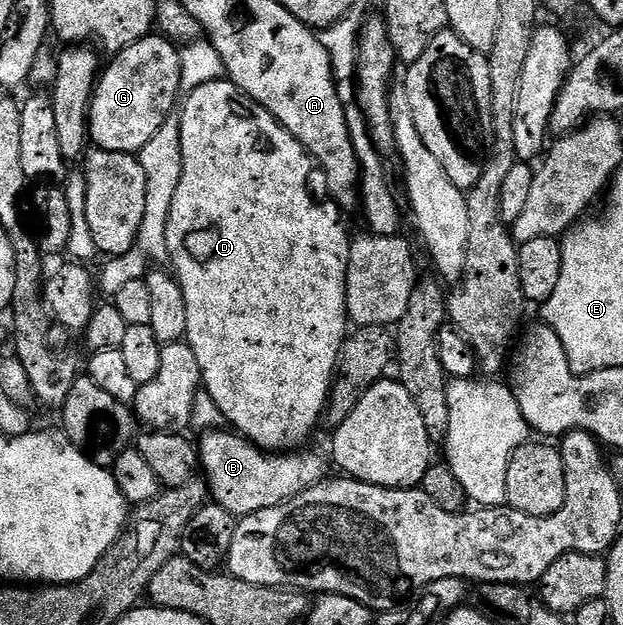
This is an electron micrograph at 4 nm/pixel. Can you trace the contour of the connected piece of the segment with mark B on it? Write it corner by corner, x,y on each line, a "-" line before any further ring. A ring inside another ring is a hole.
231,429
209,431
200,439
203,440
198,440
197,443
199,465
202,474
205,476
210,498
218,506
224,507
230,515
236,517
252,515
261,509
281,505
286,499
292,499
295,495
308,491
313,485
323,482
325,478
323,459
319,455
299,455
303,453
267,454
260,451
254,443
248,443
242,435

